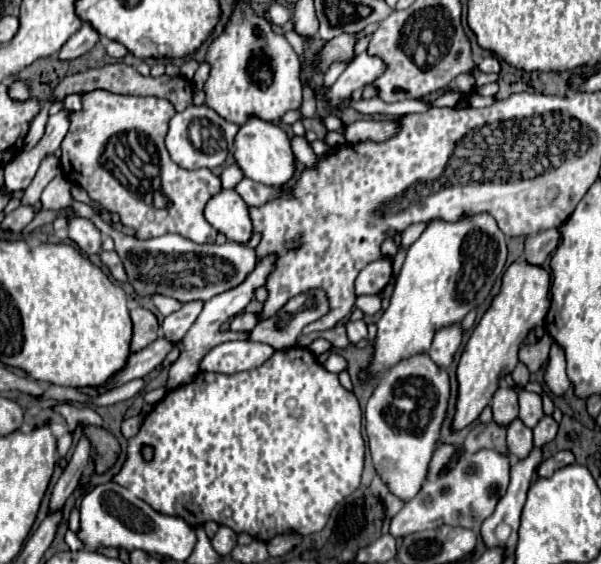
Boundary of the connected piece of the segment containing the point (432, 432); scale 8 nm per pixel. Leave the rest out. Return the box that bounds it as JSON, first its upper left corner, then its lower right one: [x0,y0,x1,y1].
[366,353,450,501]

